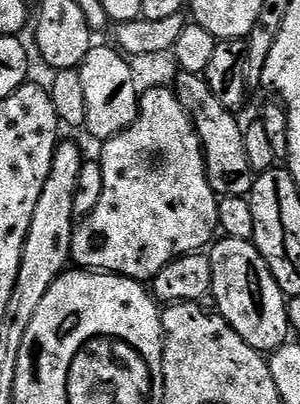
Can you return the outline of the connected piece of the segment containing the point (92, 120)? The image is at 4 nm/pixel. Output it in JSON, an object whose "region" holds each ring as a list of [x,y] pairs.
{"region":[[[92,46],[91,52],[77,69],[81,85],[85,88],[85,131],[93,138],[99,139],[98,141],[106,141],[120,135],[126,127],[133,125],[139,112],[141,91],[140,88],[135,88],[135,71],[130,67],[132,64],[122,51],[111,47]]]}

